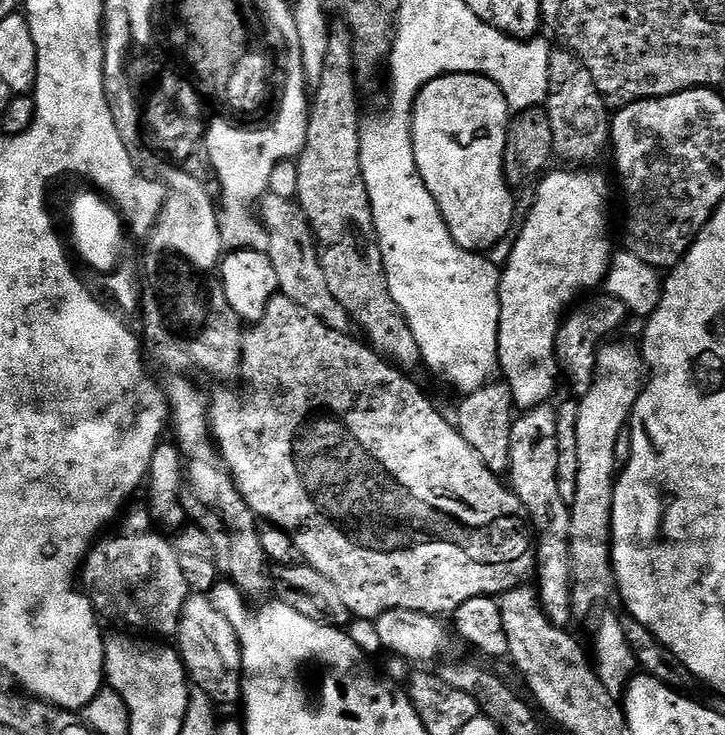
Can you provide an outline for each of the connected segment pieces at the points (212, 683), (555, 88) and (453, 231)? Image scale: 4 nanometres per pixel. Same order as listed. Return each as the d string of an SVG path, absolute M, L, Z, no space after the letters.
M189 593L179 622L176 646L189 677L214 698L224 696L232 702L241 697L243 672L241 650L233 626L220 610L216 610L207 593Z
M556 50L552 53L546 111L550 130L554 133L552 151L557 161L565 160L568 166L588 166L603 152L605 155L612 135L610 109L598 94L598 86L594 86L590 70L586 70L583 62L570 51Z
M456 72L452 76L440 76L436 80L432 80L420 91L416 99L416 105L412 107L412 145L414 146L416 169L422 178L422 182L426 182L426 190L430 190L430 194L434 198L434 202L438 206L438 210L442 214L454 242L458 242L458 246L466 252L487 253L495 248L497 244L505 243L513 231L512 219L516 216L516 200L512 197L514 195L513 189L510 187L508 179L504 176L504 151L506 150L509 119L510 109L500 87L494 82L490 82L490 78L475 76L469 72Z

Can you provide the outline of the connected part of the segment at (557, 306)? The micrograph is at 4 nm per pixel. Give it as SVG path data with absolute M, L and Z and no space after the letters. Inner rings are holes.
M592 170L564 171L568 172L549 171L535 185L536 197L532 200L532 209L520 233L519 228L515 233L516 240L514 236L511 241L512 253L508 255L508 261L502 265L500 273L498 368L501 373L504 371L503 383L512 391L514 402L520 410L537 408L539 404L547 404L553 399L551 396L556 392L556 376L558 380L556 336L560 332L562 317L577 303L576 296L583 297L603 285L614 255L614 247L608 241L607 178L600 172L588 172Z

